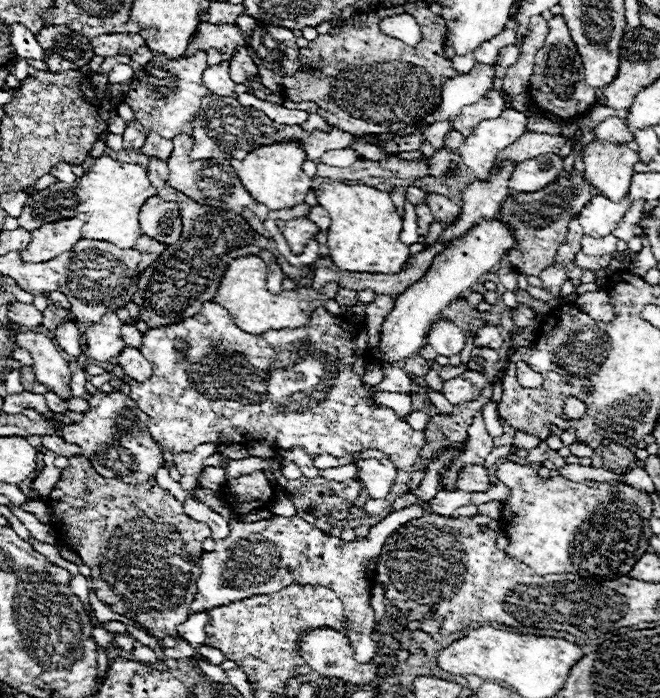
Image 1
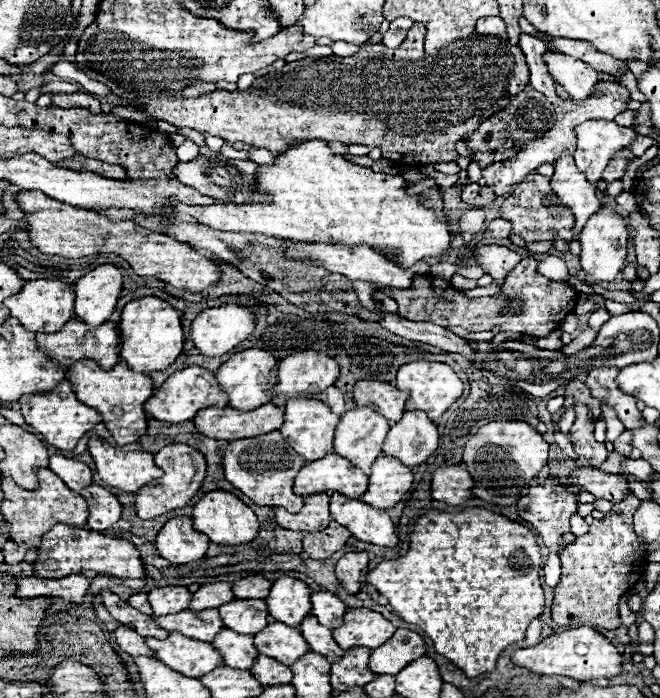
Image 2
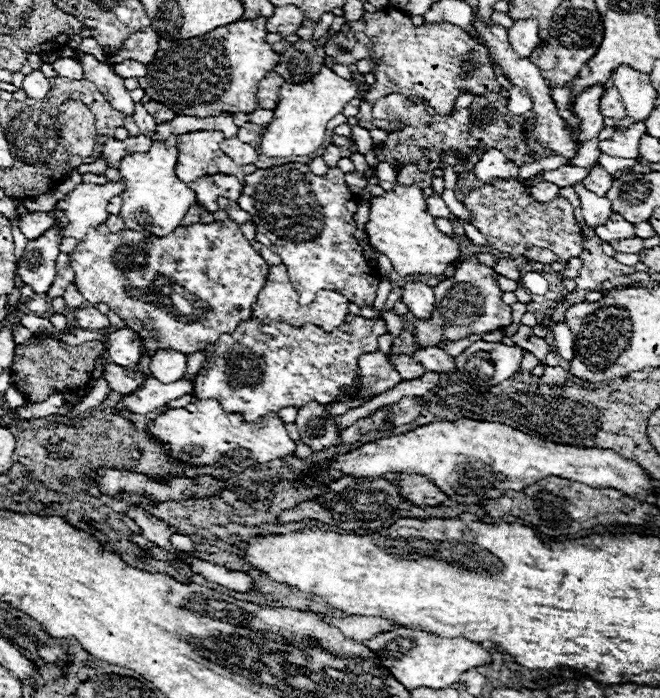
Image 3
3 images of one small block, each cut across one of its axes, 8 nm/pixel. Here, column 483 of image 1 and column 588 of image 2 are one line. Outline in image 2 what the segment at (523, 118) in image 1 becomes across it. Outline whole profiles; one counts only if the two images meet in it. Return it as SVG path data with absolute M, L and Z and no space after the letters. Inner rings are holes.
M592 120L578 126L576 136L576 166L586 174L590 182L598 182L602 178L602 168L614 158L616 152L628 148L638 134L632 128L618 126L616 122Z

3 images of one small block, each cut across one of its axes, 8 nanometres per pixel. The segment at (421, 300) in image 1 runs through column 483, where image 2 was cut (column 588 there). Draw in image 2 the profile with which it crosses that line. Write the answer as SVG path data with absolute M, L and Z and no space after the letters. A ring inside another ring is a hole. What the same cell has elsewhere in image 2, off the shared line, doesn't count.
M600 208L598 214L594 214L584 230L580 232L580 264L582 270L592 278L592 282L612 282L620 274L620 270L626 264L626 242L628 242L628 226L622 216L608 208Z

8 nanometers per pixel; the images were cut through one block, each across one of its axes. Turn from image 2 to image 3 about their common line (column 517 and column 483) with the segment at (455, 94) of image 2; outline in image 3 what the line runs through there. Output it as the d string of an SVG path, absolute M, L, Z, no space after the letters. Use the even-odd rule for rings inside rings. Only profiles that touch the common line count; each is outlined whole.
M398 8L364 12L362 20L346 22L338 36L330 38L324 44L324 50L334 58L336 64L354 64L366 56L378 58L378 66L374 68L376 84L362 98L358 114L358 124L366 130L394 130L394 122L378 120L372 116L374 102L392 92L400 92L410 100L422 100L442 116L454 112L454 102L464 92L470 92L474 96L486 92L502 92L502 86L496 80L494 62L486 46L450 22L414 26L412 20Z

